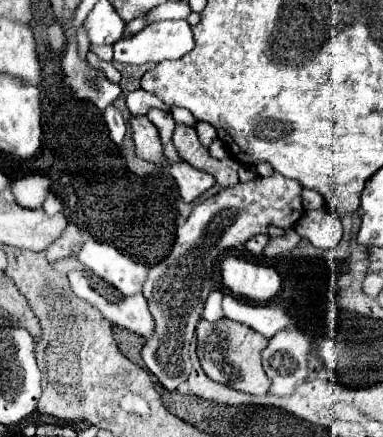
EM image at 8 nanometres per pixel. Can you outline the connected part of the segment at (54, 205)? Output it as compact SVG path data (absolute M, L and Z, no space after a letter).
M49 194L49 196L47 196L47 200L43 202L43 210L45 210L45 214L47 214L47 216L55 216L55 214L59 214L59 212L63 212L63 210L65 210L65 204L63 204L61 196Z

